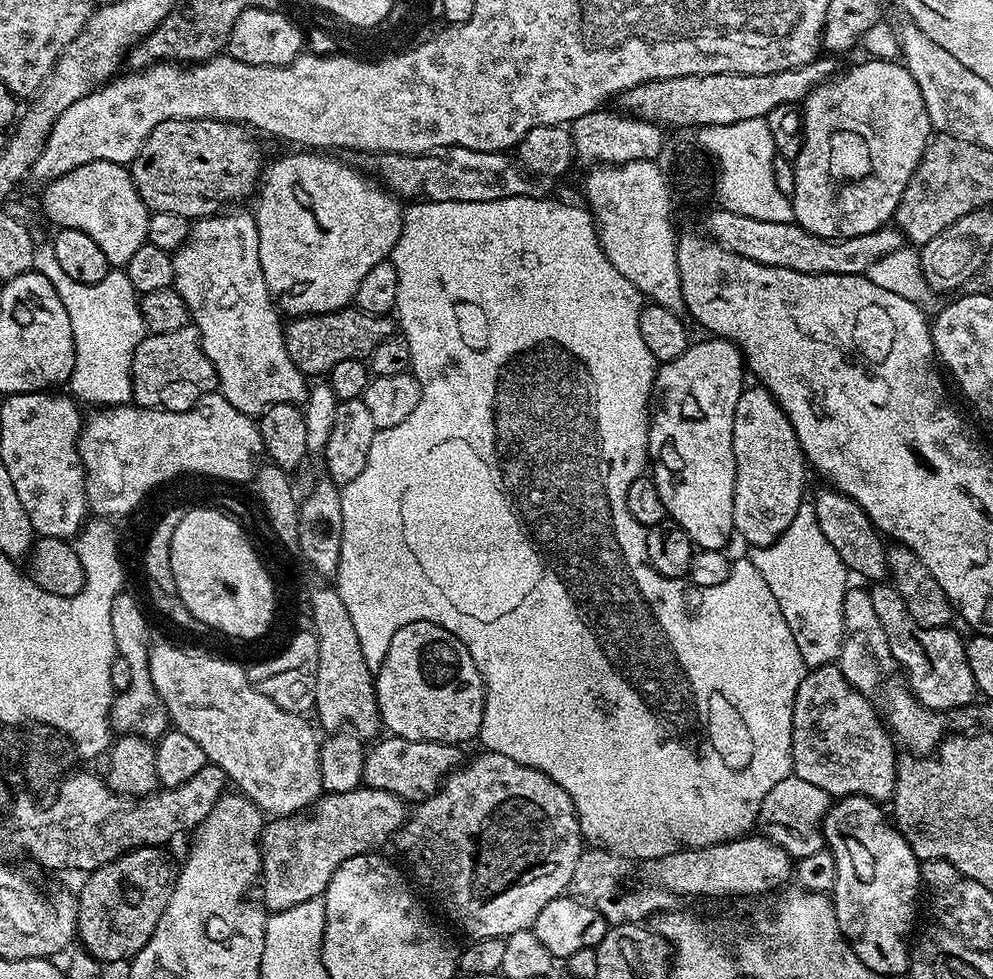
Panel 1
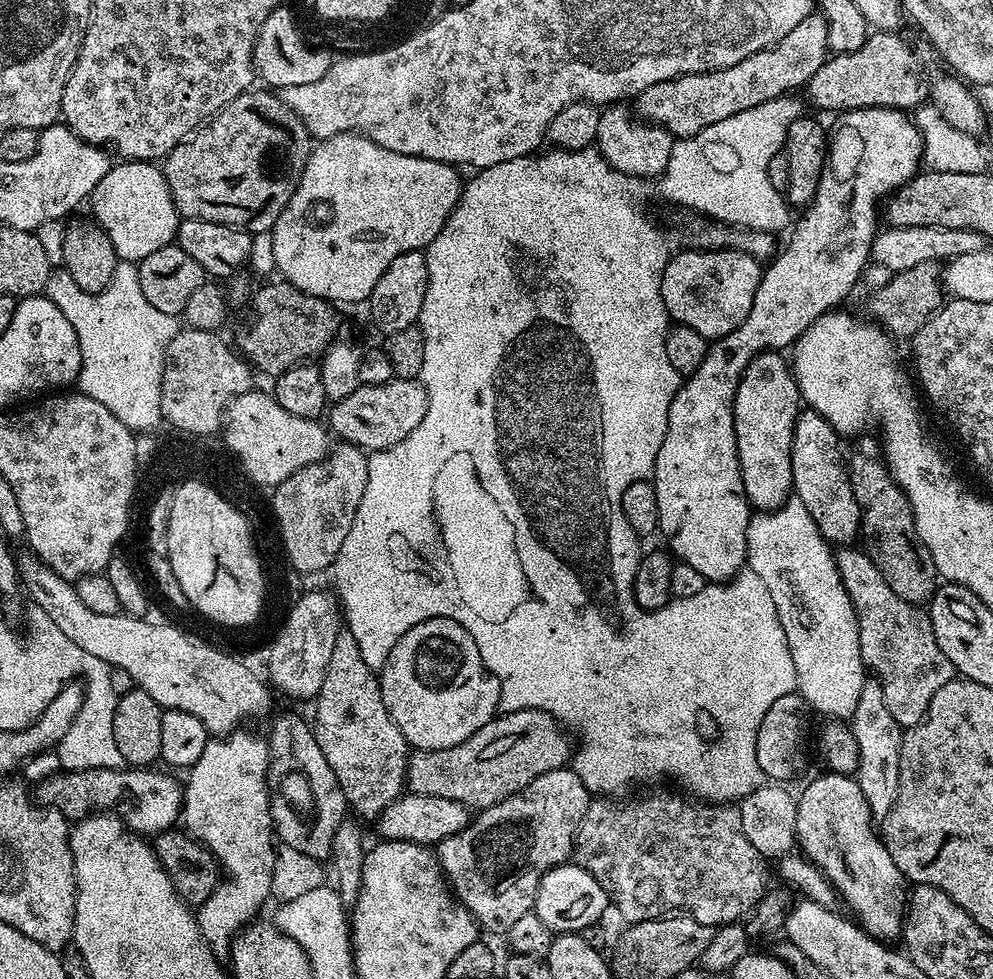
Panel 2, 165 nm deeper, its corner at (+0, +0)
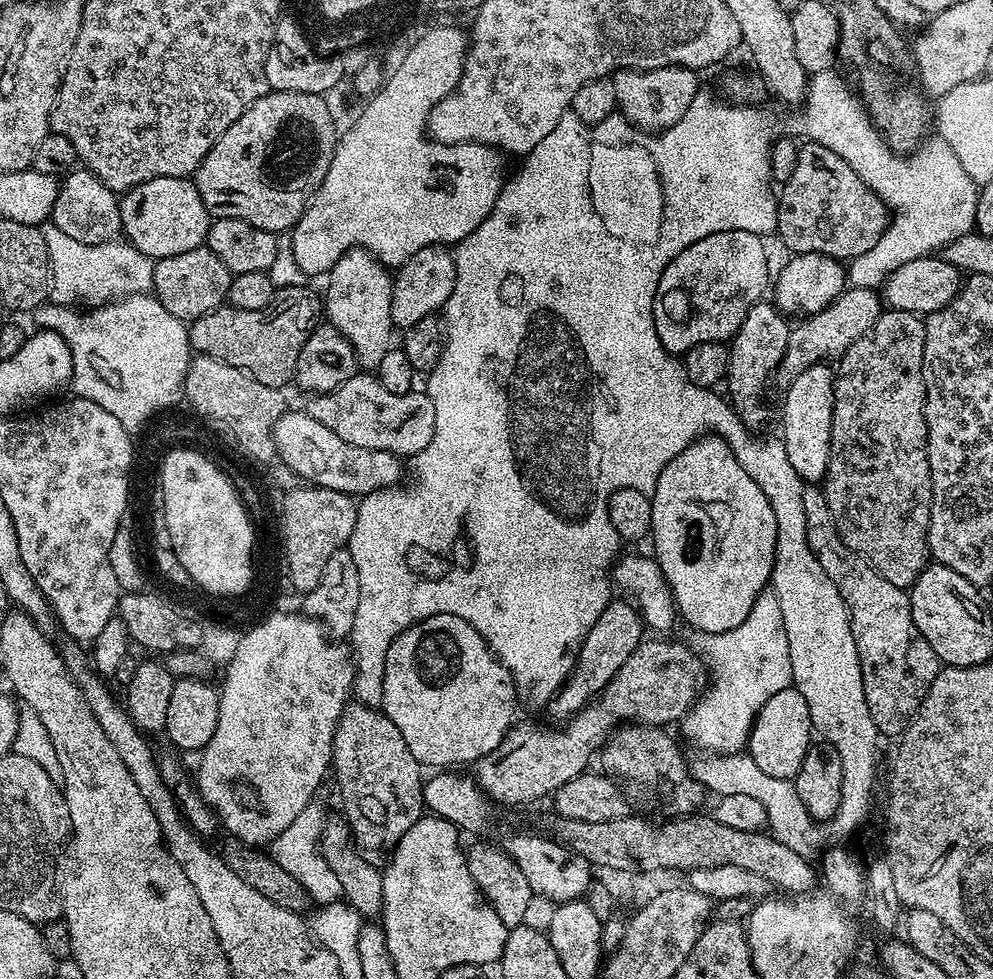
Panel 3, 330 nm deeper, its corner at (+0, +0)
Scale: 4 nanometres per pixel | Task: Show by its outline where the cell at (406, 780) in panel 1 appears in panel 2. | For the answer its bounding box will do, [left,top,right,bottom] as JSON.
[407,708,574,810]

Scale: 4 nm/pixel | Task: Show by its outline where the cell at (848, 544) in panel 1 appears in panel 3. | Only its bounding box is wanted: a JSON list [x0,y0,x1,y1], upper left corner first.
[780,362,834,486]

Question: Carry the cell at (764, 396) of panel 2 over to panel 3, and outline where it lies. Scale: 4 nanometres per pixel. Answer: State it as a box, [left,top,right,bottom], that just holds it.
[726,303,790,430]

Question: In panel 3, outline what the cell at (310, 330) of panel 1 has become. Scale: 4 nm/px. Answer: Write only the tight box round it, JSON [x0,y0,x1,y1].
[188,284,322,389]

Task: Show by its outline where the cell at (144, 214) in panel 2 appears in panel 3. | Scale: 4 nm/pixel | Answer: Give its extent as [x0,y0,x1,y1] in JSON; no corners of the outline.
[119,178,210,261]

